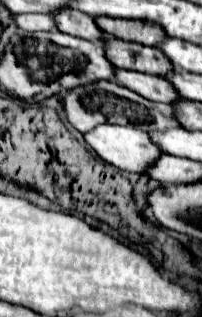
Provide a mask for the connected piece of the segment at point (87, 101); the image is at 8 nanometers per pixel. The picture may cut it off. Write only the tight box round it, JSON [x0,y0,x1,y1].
[61,80,179,132]

